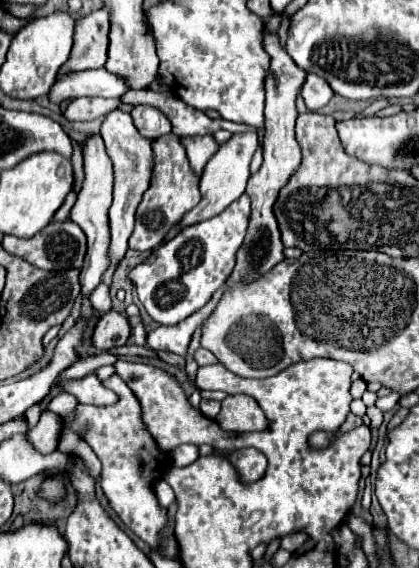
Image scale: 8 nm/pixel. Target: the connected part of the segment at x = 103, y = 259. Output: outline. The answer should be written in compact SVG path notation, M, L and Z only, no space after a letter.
M93 135L93 137L89 137L85 141L83 159L85 159L85 181L83 181L83 189L77 195L77 201L75 201L75 205L71 209L71 215L69 215L69 219L75 221L83 229L83 233L87 237L87 255L85 255L85 263L83 263L83 269L81 269L81 275L79 275L81 295L83 295L83 307L81 307L79 317L85 321L85 329L83 329L83 335L81 335L83 343L79 347L75 347L77 357L91 353L91 349L93 349L93 343L91 343L93 329L95 329L99 317L101 317L97 311L93 311L89 295L103 281L103 273L109 267L109 241L111 241L111 235L109 235L107 211L109 211L109 205L111 205L111 193L113 193L113 165L109 165L109 157L105 153L105 145L103 145L99 135Z

